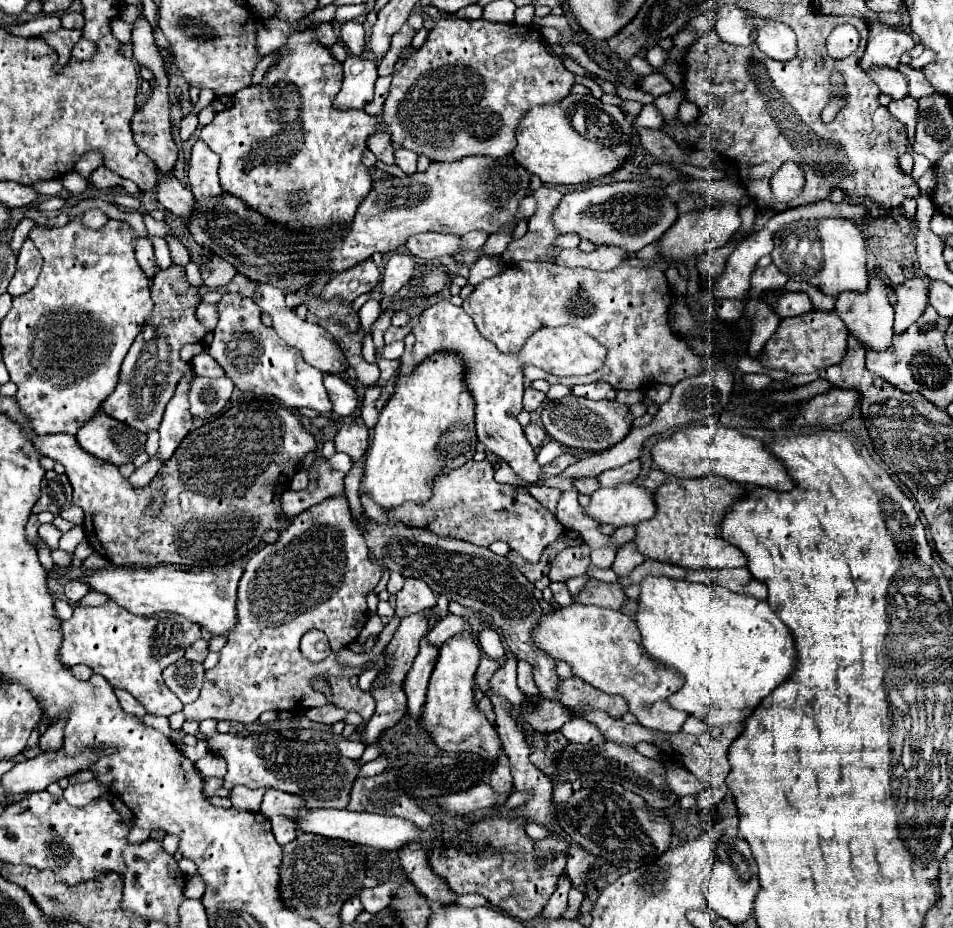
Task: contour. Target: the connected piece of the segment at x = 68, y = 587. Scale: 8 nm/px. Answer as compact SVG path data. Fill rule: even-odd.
M74 578L74 580L68 580L68 582L64 584L64 596L66 596L66 600L72 602L72 604L80 602L86 594L88 594L88 586L86 586L84 582L76 580L76 578Z

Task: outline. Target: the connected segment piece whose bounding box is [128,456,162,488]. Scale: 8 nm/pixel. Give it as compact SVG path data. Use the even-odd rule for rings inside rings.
M156 456L156 458L150 458L144 466L140 466L140 468L128 478L130 484L136 486L136 488L144 488L144 486L158 474L160 466L162 466L162 464L158 464L158 456Z

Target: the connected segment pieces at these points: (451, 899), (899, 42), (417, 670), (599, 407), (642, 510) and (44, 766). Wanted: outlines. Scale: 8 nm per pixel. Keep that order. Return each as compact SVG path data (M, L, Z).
M410 844L410 848L402 848L398 852L400 864L404 872L410 876L414 886L436 904L456 904L458 896L450 890L444 878L440 878L428 864L428 856L422 848L422 844Z
M870 24L870 38L868 38L868 48L866 54L860 62L862 70L870 70L876 66L888 66L888 68L898 68L900 56L908 50L914 48L914 40L910 34L902 30L894 30L886 24Z
M426 638L420 640L420 652L406 676L404 682L404 692L408 696L408 714L418 720L424 708L426 700L426 690L428 690L428 680L434 670L434 664L438 660L440 648L434 648L432 644L426 644Z
M568 394L560 400L550 400L542 410L542 422L546 432L560 444L568 448L580 448L580 450L608 450L610 446L618 444L628 436L632 430L634 416L630 412L628 404L620 404L614 400L588 400L578 398L574 394Z
M620 484L614 488L598 488L592 502L584 512L600 524L614 524L616 528L626 524L638 524L654 516L654 492L642 484Z
M62 748L56 752L48 750L48 752L40 752L32 760L24 760L16 764L8 774L2 776L2 786L6 792L12 792L12 798L8 796L8 802L12 804L20 792L46 790L48 784L84 772L90 768L90 764L94 764L94 756L70 758L70 756L62 756Z

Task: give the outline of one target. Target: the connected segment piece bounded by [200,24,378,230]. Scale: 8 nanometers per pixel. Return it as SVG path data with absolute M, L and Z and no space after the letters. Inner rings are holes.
M310 24L304 30L294 32L280 48L278 62L264 74L262 84L236 92L232 108L216 114L212 124L200 130L200 140L220 156L222 188L290 230L324 230L332 224L348 224L354 218L358 204L372 188L372 178L360 160L370 134L378 126L378 118L368 116L363 109L334 108L334 96L342 83L342 64L318 42L314 26L316 24Z

